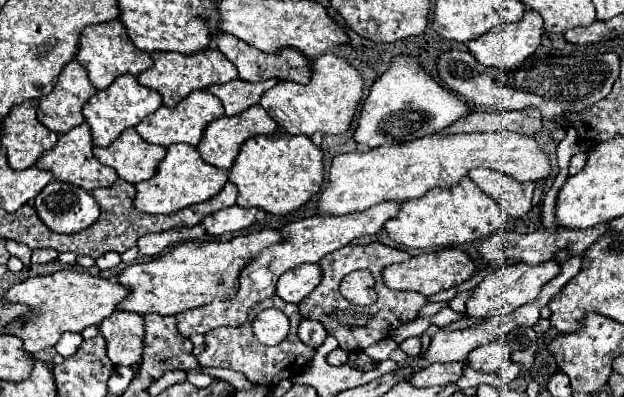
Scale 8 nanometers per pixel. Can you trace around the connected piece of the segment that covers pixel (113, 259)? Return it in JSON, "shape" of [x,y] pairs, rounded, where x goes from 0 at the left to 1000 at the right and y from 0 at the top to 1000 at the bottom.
{"shape":[[[184,632],[168,637],[168,642],[162,642],[162,647],[155,652],[155,673],[159,673],[159,678],[181,678],[181,673],[188,673],[191,662],[194,662],[194,642],[188,642]]]}

